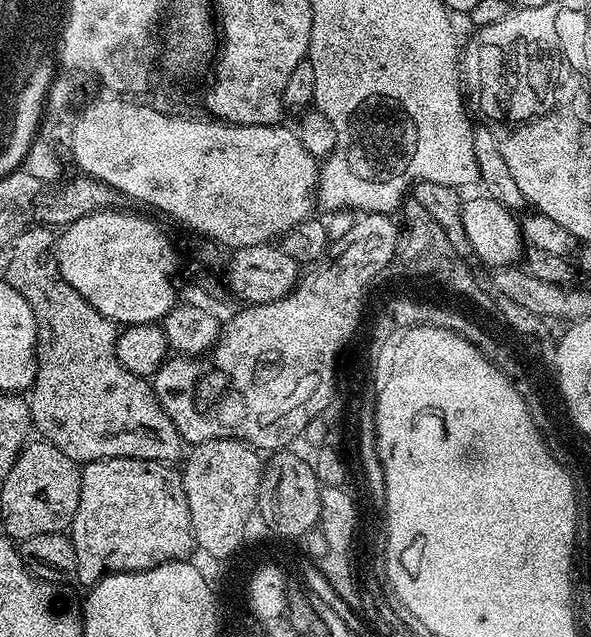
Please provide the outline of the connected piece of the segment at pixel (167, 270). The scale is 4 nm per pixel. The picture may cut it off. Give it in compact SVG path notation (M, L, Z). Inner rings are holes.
M97 211L65 227L56 241L58 270L98 314L110 318L113 324L154 324L163 321L166 313L178 303L176 271L180 268L180 256L171 234L158 221L126 211Z

